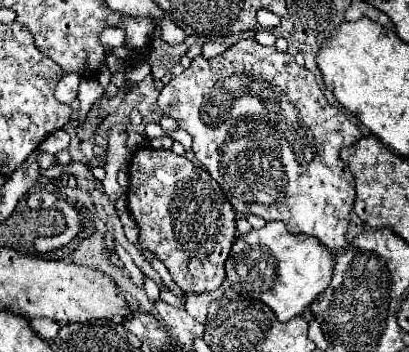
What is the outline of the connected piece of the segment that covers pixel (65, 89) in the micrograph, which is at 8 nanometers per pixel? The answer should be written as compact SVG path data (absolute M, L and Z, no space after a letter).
M65 74L55 88L55 98L63 104L71 104L77 98L77 88L79 88L81 78L77 74Z

